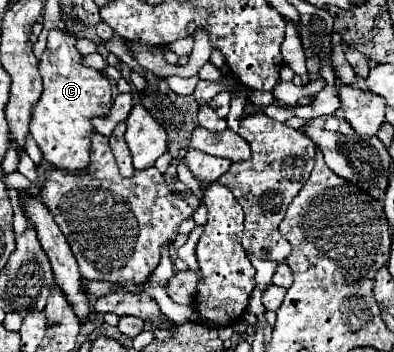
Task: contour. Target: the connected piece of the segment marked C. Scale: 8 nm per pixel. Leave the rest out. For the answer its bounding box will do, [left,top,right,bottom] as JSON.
[31,32,113,174]

